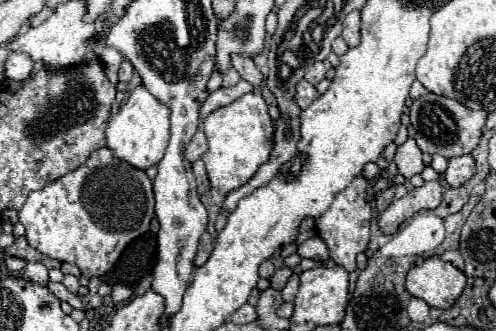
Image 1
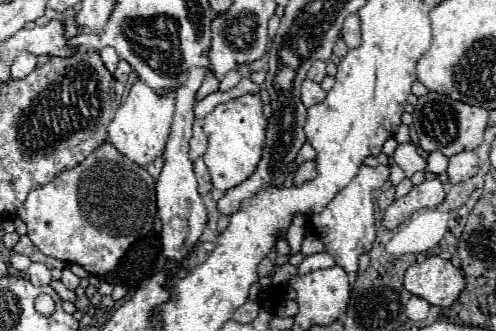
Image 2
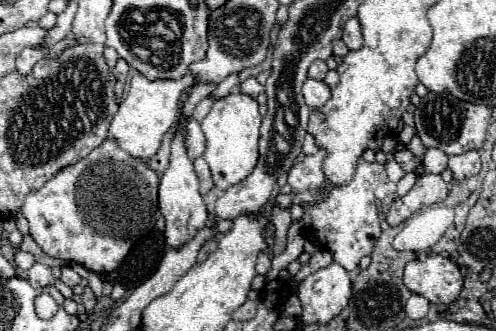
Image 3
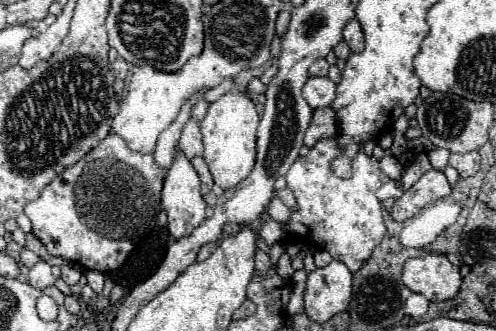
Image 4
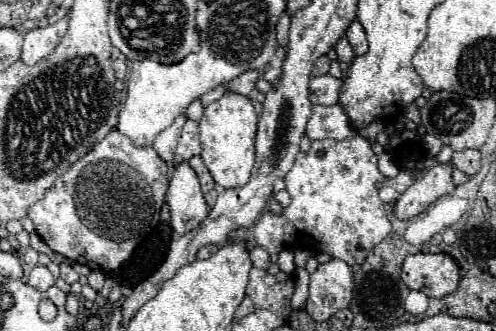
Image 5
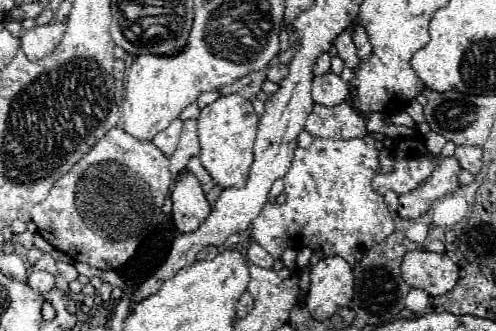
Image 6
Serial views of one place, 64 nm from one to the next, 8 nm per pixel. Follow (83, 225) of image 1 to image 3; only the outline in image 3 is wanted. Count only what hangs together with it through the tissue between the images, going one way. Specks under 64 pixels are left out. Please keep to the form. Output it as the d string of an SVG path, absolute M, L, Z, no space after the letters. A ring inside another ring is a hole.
M106 138L98 148L94 148L80 162L60 170L50 182L46 182L38 192L26 196L22 212L30 222L30 236L38 246L52 258L78 262L84 268L104 274L116 270L132 244L156 226L158 212L158 182L160 176L148 166L146 160L132 158L124 152L114 138Z

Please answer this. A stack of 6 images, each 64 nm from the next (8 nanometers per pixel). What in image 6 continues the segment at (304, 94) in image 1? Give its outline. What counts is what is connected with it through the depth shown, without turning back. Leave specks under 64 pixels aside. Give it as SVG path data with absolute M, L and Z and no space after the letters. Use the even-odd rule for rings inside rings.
M332 72L316 76L312 82L312 98L316 104L336 106L344 102L348 96L350 96L350 86Z

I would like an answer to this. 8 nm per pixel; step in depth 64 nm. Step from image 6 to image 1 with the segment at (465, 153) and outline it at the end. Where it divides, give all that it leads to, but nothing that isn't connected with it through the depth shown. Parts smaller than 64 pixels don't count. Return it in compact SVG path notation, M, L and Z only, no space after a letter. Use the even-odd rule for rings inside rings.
M464 154L464 156L456 156L450 158L448 170L444 172L444 178L450 186L462 186L464 182L468 182L472 176L476 174L476 162L472 158L472 154Z

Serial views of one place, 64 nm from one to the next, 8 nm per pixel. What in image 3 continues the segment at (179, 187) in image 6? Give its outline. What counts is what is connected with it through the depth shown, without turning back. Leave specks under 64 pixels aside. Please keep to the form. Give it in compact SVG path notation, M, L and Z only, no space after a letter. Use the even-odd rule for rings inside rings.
M180 130L172 140L172 154L170 154L170 166L160 178L160 194L158 194L158 206L162 216L166 218L166 244L172 248L178 248L180 244L186 244L192 240L192 236L206 226L206 206L198 192L198 178L192 166L192 160L186 156L184 148L184 132Z

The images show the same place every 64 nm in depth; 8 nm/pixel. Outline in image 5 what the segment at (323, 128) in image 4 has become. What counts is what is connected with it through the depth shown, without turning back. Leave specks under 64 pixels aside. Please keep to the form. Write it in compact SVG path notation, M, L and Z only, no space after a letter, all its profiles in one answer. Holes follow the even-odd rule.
M316 104L306 124L306 136L310 140L318 140L318 138L344 140L356 134L358 130L350 124L350 118L346 116L340 104L334 104L334 106Z

